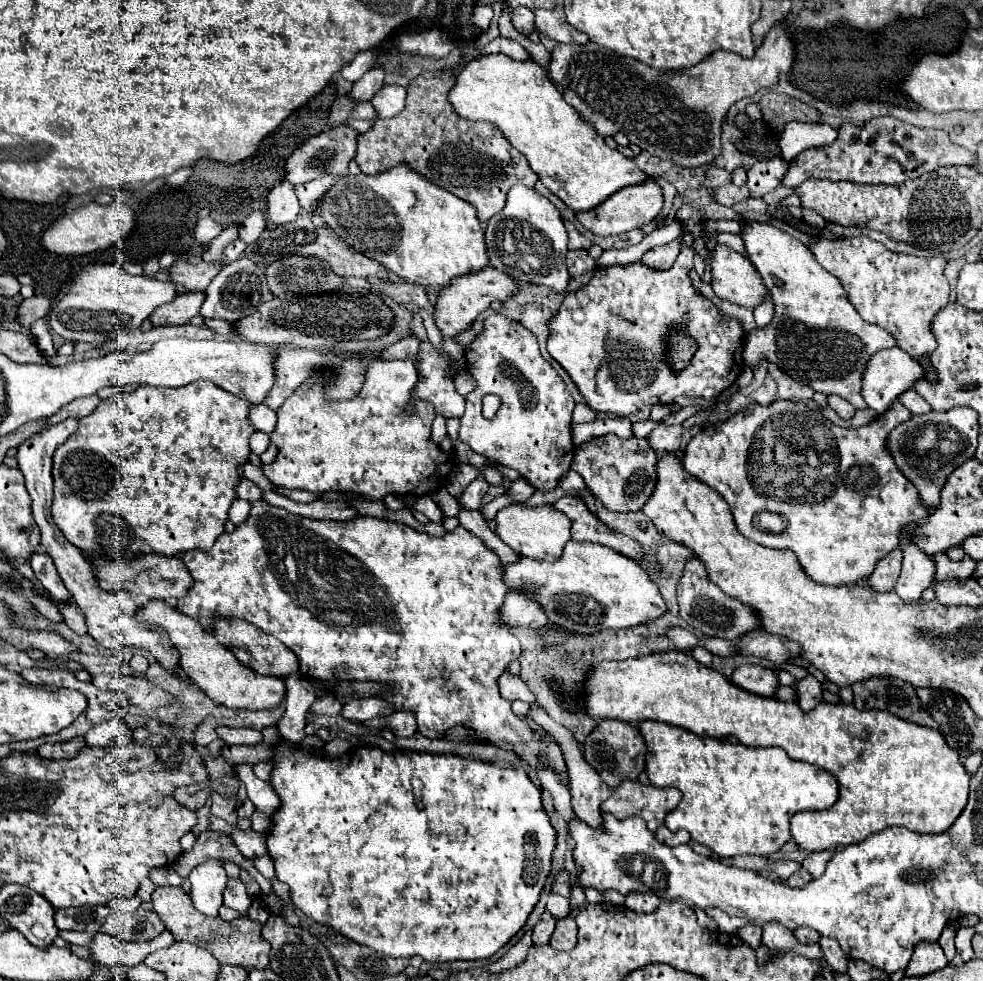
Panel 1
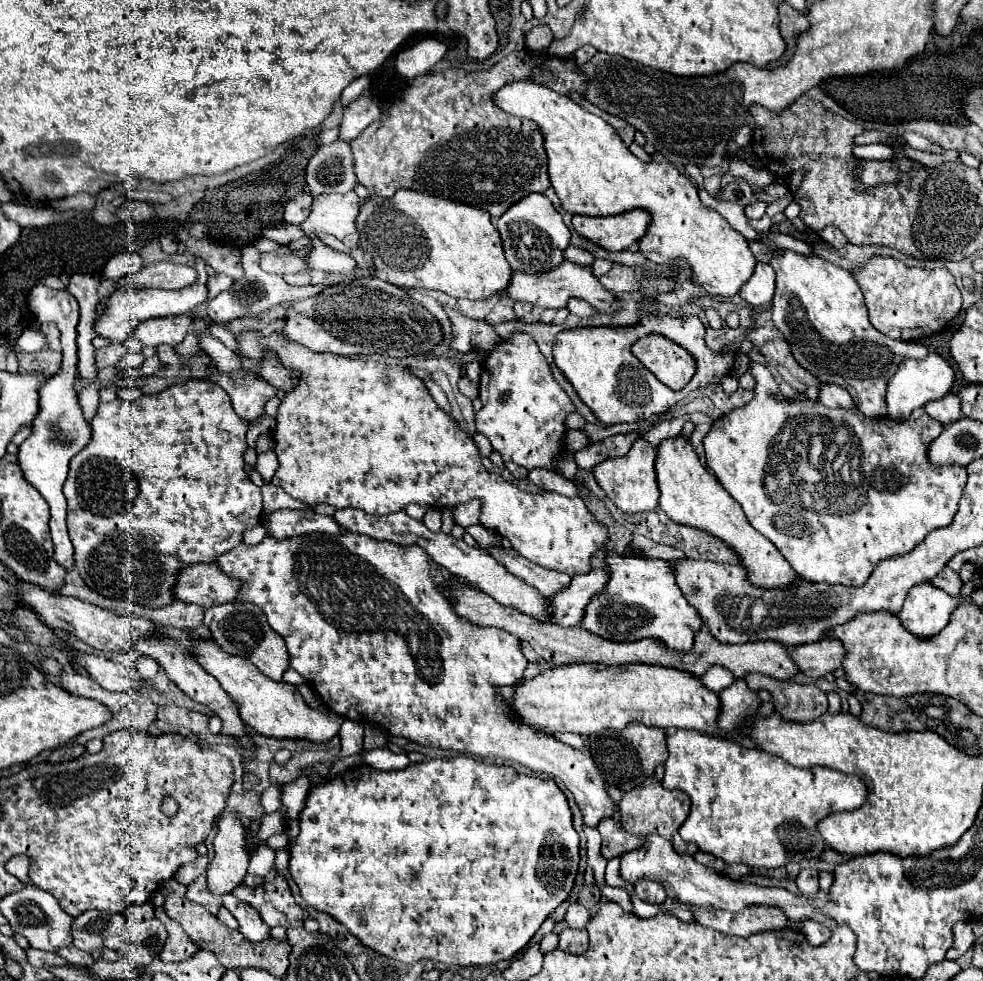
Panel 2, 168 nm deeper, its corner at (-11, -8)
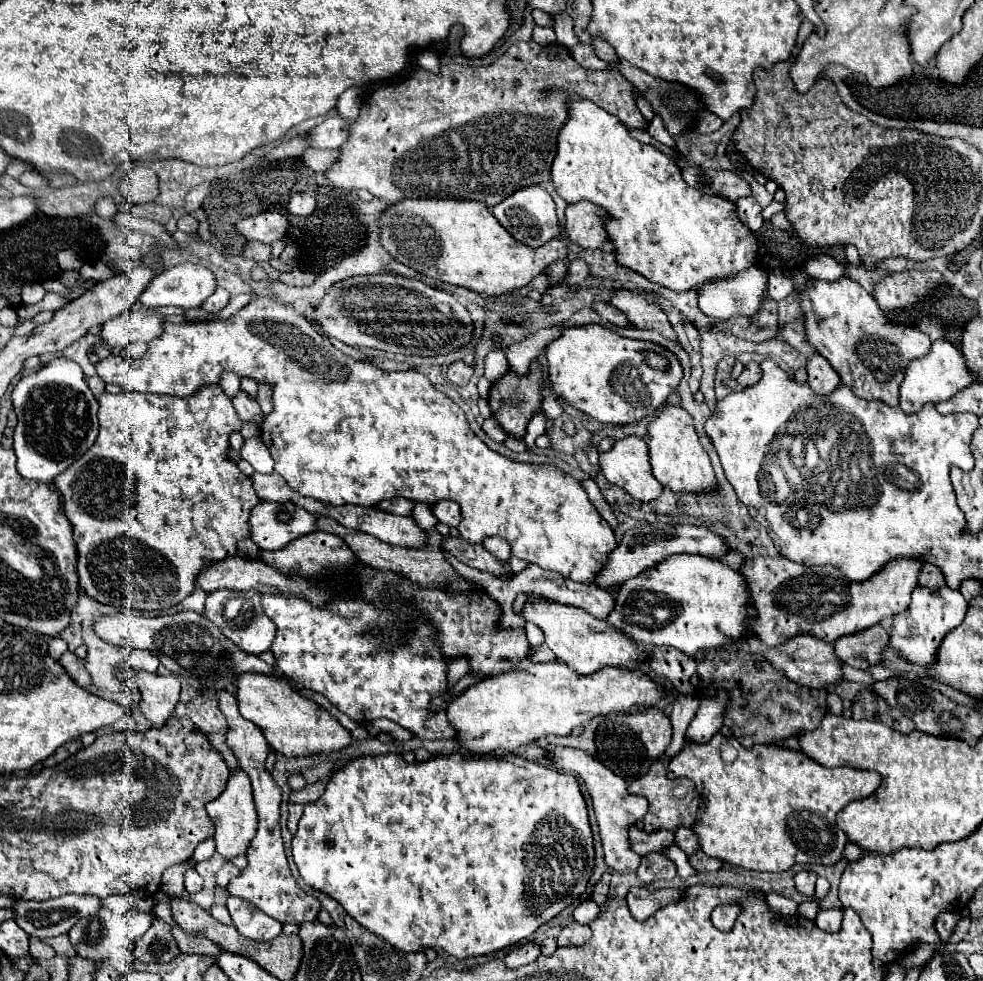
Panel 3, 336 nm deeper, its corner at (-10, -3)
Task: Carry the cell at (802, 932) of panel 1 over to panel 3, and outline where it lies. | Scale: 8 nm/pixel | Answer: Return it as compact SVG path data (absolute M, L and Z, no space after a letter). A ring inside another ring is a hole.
M826 909L826 911L820 911L816 921L814 921L822 931L838 931L840 929L840 923L842 923L842 911L840 909Z

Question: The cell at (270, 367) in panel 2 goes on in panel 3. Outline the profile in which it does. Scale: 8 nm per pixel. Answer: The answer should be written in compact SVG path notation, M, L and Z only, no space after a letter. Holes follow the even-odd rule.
M266 383L258 385L258 403L266 415L272 412L272 389L270 389L270 385L266 385Z

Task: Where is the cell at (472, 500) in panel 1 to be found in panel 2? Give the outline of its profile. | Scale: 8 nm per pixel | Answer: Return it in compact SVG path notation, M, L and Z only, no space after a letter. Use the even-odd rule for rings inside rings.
M471 500L471 502L455 506L453 508L453 520L455 520L455 524L459 524L461 528L477 524L477 520L479 520L479 508L481 508L479 500Z

